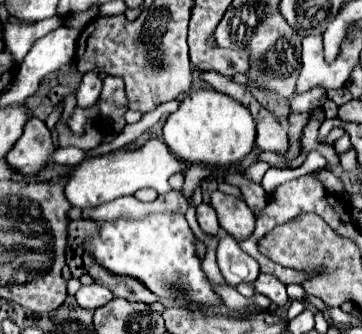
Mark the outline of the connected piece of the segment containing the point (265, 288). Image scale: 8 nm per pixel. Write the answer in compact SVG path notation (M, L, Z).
M260 274L254 282L254 290L258 294L264 294L266 298L270 298L276 306L286 306L288 304L288 294L286 294L286 284L282 284L280 280L276 280L276 276L268 276L268 274Z

